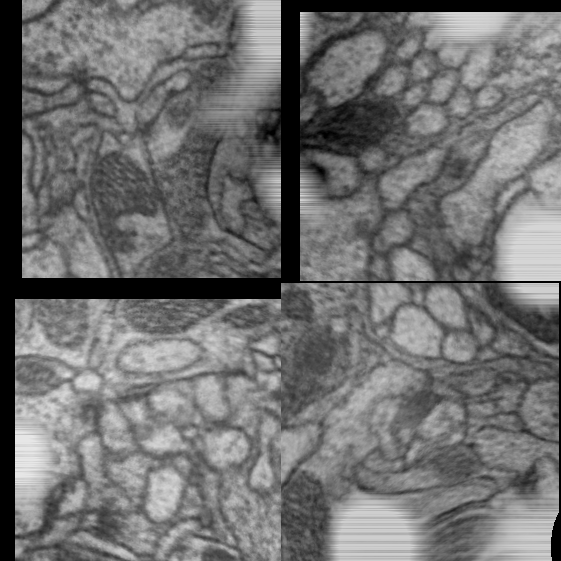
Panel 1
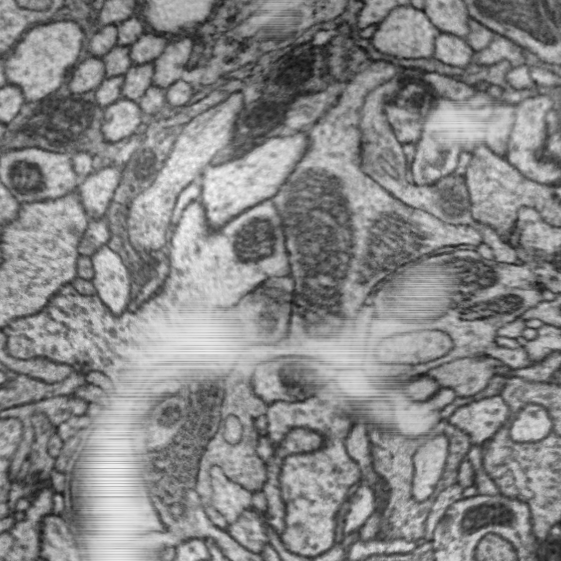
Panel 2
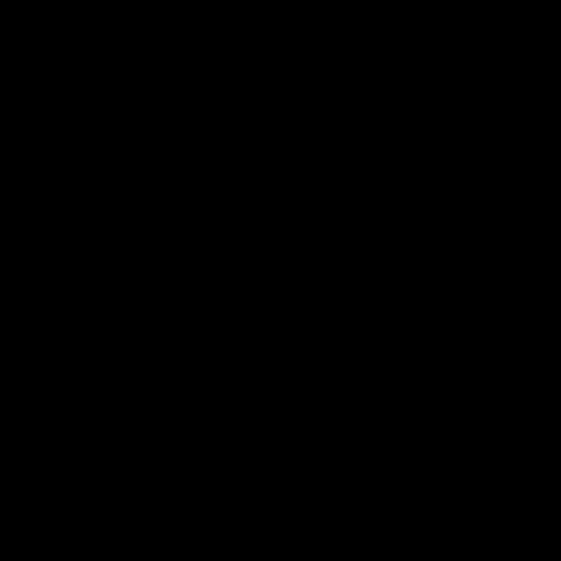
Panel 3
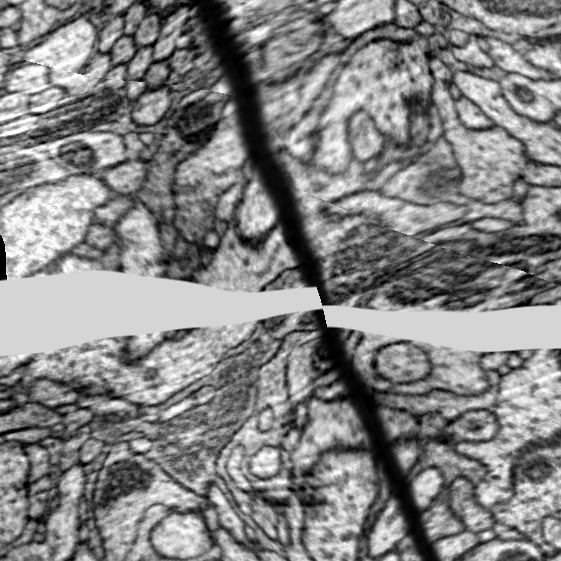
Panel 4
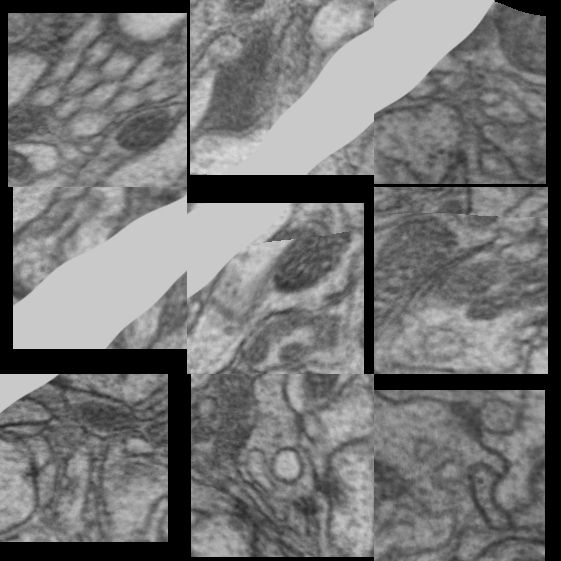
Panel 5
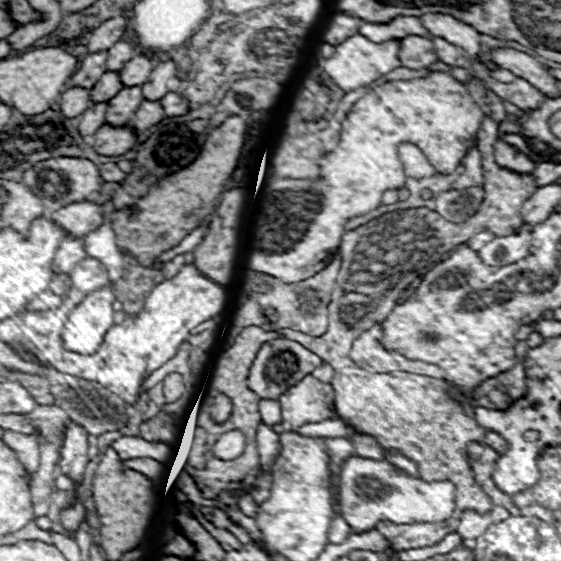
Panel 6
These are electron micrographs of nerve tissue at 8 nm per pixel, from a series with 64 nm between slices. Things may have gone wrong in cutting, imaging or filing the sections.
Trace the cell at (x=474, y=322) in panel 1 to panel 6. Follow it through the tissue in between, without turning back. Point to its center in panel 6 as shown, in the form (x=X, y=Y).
(x=453, y=55)

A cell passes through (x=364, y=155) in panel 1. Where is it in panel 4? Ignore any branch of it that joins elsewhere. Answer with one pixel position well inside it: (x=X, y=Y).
(x=131, y=140)

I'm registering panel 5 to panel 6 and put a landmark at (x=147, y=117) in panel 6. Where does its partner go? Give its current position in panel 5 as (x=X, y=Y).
(x=118, y=108)

